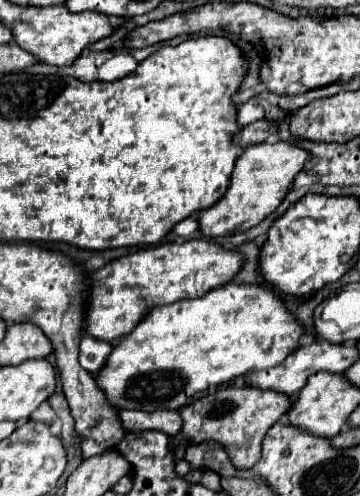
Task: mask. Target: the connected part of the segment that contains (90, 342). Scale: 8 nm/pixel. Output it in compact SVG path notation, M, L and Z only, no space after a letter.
M82 336L80 342L80 366L96 376L96 372L102 368L102 364L108 360L108 354L112 352L112 346L102 340L94 340L92 336Z

